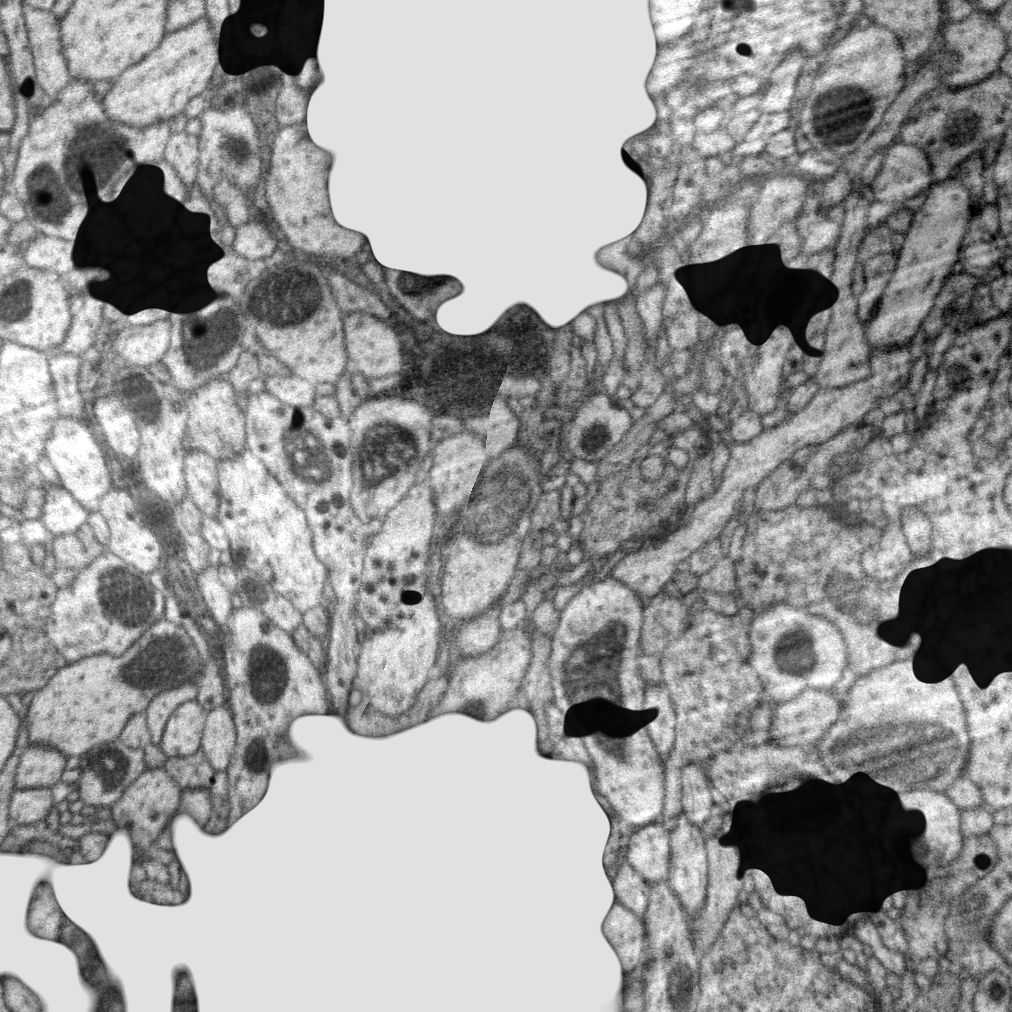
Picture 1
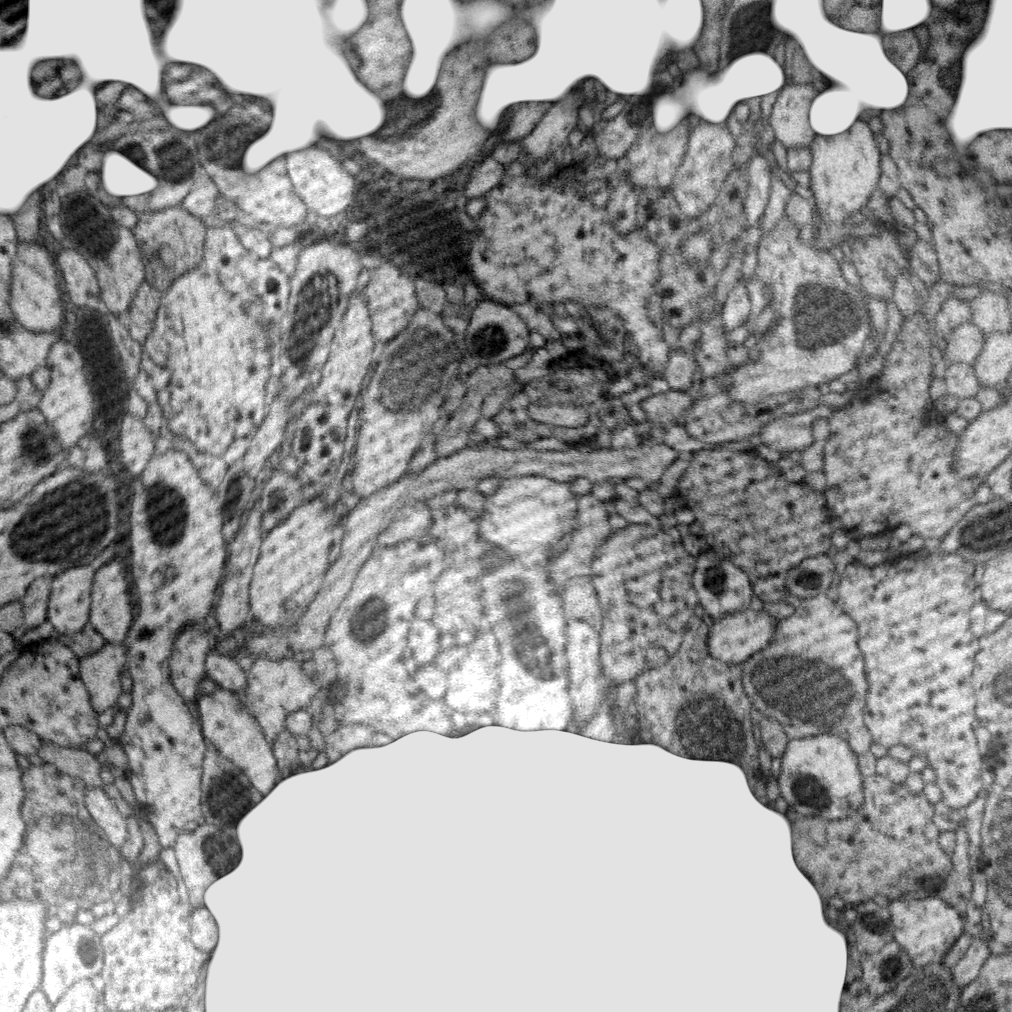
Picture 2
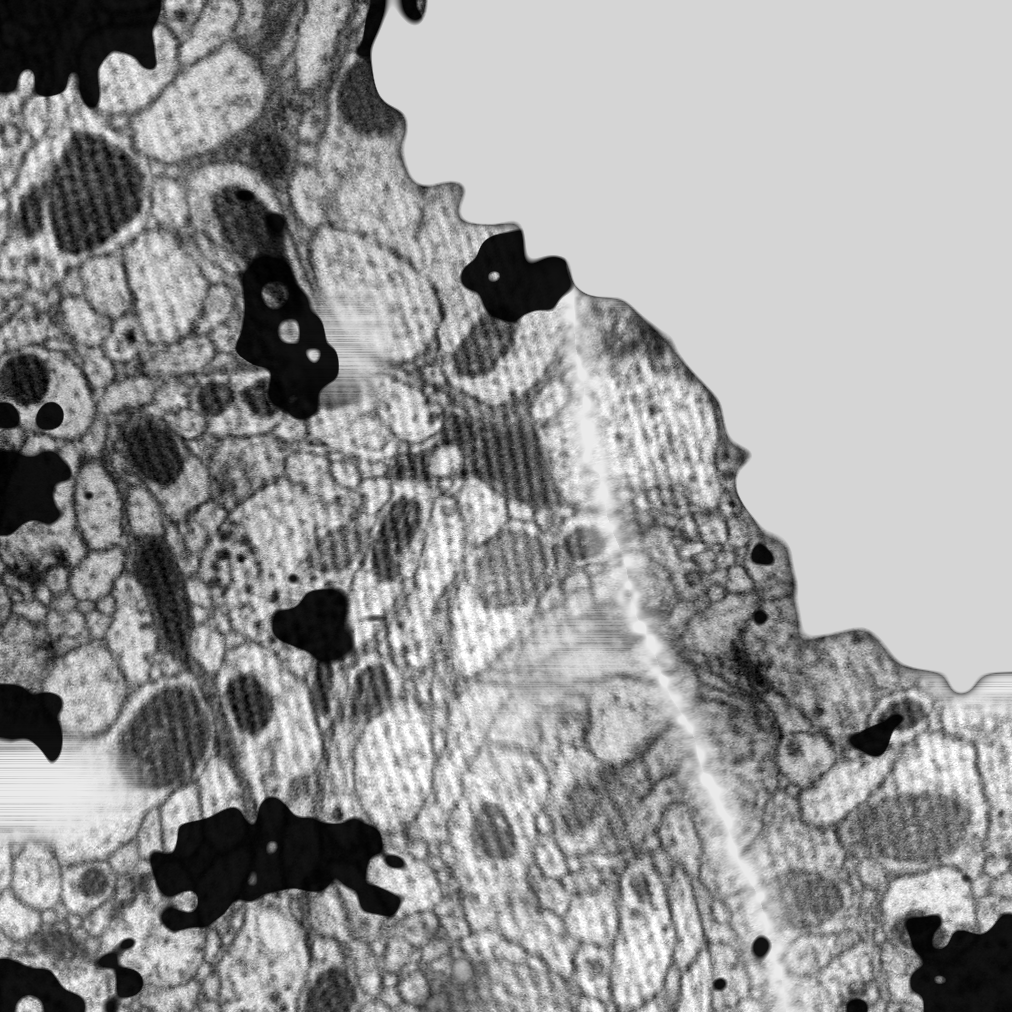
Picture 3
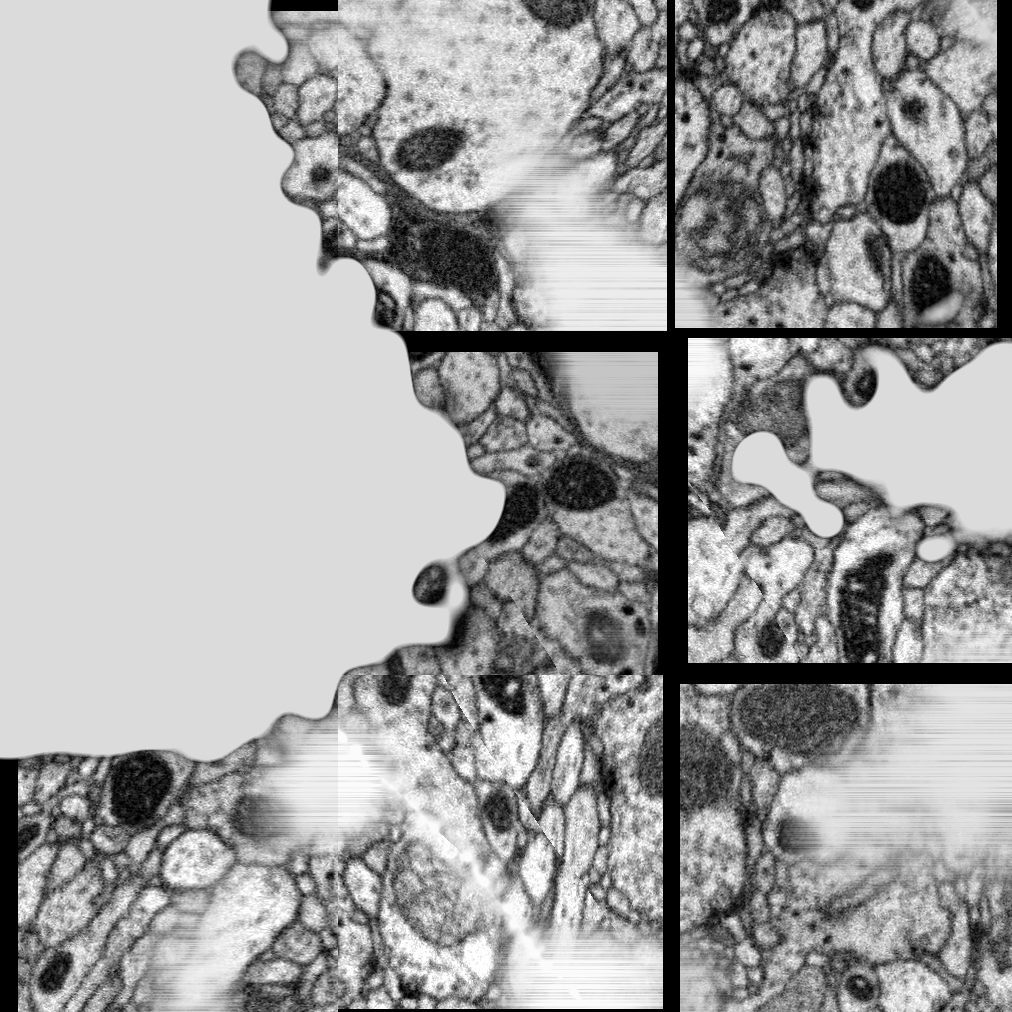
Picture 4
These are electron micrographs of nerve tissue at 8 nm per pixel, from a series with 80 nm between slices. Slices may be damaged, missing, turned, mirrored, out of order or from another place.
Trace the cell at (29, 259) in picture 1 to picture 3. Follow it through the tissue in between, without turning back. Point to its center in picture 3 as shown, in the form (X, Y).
(79, 320)

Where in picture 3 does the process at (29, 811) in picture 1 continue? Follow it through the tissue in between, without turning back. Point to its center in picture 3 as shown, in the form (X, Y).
(19, 923)

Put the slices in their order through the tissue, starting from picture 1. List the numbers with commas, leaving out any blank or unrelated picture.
1, 4, 2, 3

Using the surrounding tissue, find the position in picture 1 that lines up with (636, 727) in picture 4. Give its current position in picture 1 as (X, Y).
(755, 780)

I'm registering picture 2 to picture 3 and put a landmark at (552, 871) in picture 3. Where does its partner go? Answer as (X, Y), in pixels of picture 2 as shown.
(431, 650)

